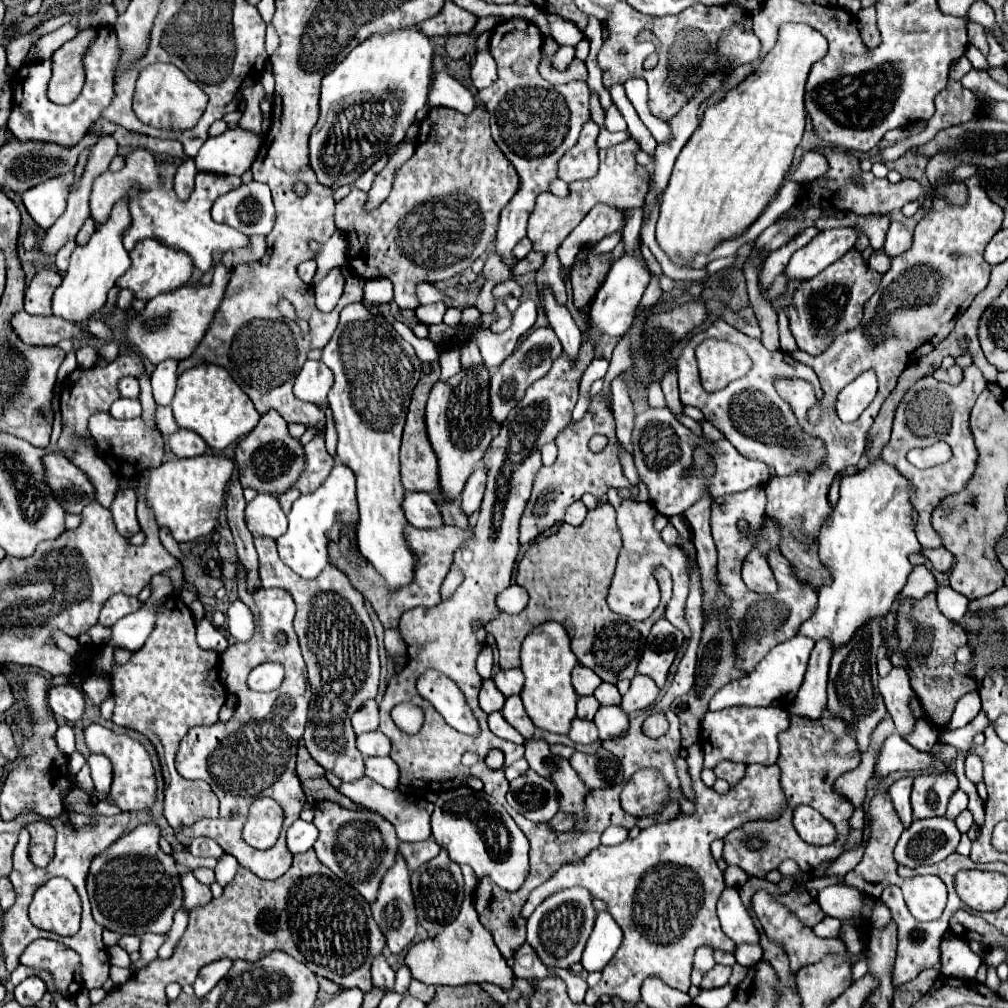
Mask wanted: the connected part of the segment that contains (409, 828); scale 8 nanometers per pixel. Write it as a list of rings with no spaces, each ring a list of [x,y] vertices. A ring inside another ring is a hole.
[[[364,777],[356,783],[342,783],[342,787],[338,789],[342,795],[350,797],[354,803],[360,803],[376,813],[380,813],[382,817],[386,817],[394,829],[400,841],[426,841],[428,837],[432,837],[432,829],[430,829],[430,815],[432,815],[432,803],[428,803],[426,799],[410,799],[408,795],[400,793],[400,791],[390,791],[380,787],[376,781]]]

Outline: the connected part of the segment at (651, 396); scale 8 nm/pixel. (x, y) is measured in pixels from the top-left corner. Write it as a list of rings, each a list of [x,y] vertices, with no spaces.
[[[652,383],[650,385],[650,391],[648,391],[648,403],[652,407],[664,407],[666,401],[664,401],[664,395],[662,395],[662,389],[660,389],[660,383]]]

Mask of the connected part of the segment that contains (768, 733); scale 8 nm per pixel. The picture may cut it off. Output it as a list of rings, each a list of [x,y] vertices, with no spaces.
[[[730,707],[708,711],[700,723],[700,747],[704,749],[704,765],[714,767],[722,759],[742,761],[746,765],[774,765],[778,759],[778,733],[790,725],[790,713],[780,707]]]

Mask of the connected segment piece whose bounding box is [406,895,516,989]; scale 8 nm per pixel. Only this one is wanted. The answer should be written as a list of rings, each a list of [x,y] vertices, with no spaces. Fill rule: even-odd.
[[[472,895],[464,897],[458,917],[444,927],[434,939],[420,941],[410,947],[406,955],[406,965],[412,971],[412,977],[426,985],[468,985],[468,983],[494,983],[502,989],[514,987],[514,971],[500,955],[494,945],[492,935],[482,927],[476,909],[472,907]]]

